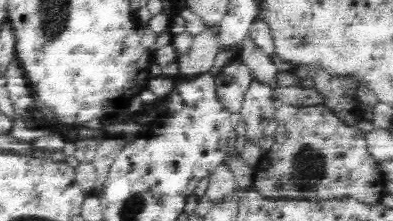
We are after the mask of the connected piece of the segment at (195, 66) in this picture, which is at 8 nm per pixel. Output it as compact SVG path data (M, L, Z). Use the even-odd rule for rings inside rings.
M204 28L193 36L188 53L178 54L176 61L181 78L189 79L210 72L214 57L221 51L217 33L211 28Z

